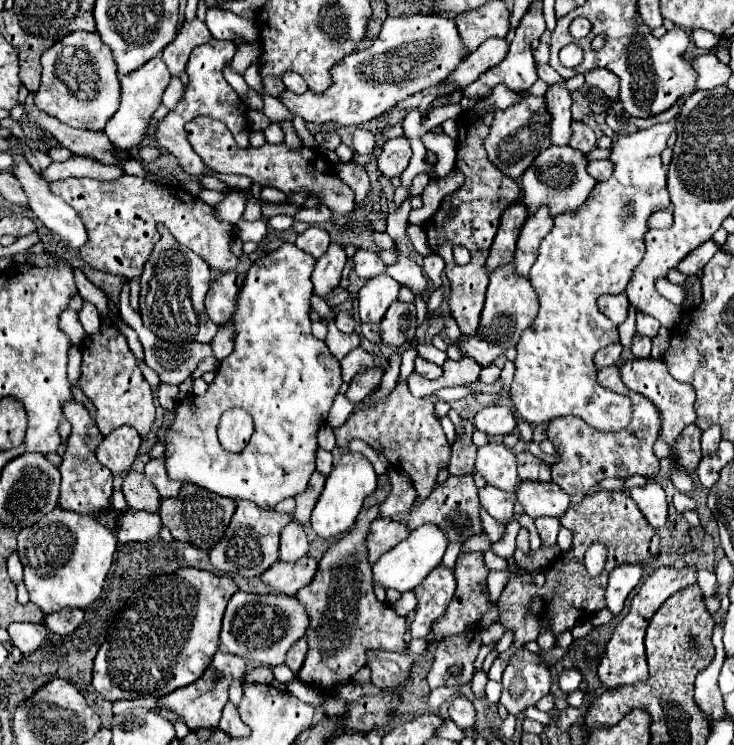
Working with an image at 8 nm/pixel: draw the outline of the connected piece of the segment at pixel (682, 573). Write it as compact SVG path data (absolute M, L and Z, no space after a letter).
M684 566L682 570L674 570L674 568L658 568L646 582L644 586L638 590L638 594L632 598L630 604L630 612L626 614L626 618L616 626L610 642L606 644L606 654L602 656L600 668L598 668L598 676L602 680L604 686L608 688L618 688L624 684L634 684L640 680L648 678L648 666L646 666L646 652L644 652L644 634L648 628L650 618L654 616L654 612L678 590L686 588L688 584L696 582L696 566Z

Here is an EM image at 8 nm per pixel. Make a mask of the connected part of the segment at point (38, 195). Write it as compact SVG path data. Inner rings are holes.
M20 162L14 168L14 176L20 180L30 200L30 210L44 222L44 226L66 240L72 248L80 250L88 240L88 232L76 212L50 192L48 184L30 168L28 162Z

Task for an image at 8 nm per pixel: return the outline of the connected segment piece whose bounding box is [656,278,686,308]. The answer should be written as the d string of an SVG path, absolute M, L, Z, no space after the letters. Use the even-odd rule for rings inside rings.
M662 278L662 280L656 282L656 290L658 290L664 298L668 298L672 304L684 308L684 302L686 302L686 290L684 290L682 286L676 286L676 284L672 284L672 282L668 282L668 280Z

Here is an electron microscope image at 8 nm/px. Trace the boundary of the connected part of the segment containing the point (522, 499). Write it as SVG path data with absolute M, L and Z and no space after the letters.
M520 482L516 490L518 502L532 518L554 516L560 518L570 504L570 496L554 482Z

